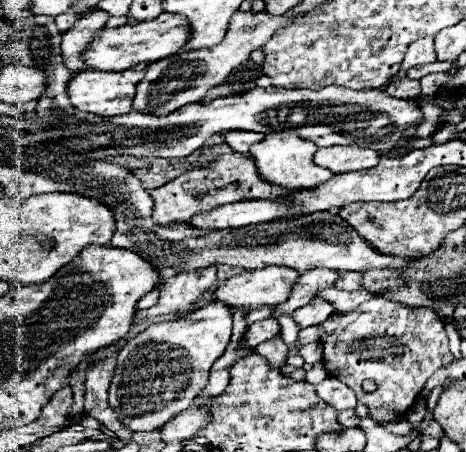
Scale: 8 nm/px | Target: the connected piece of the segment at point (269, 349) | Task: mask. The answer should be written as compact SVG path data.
M277 334L277 338L273 340L267 340L263 344L257 346L257 354L265 356L269 360L269 364L273 364L275 368L281 368L285 364L285 358L287 358L287 344L281 340L281 334Z

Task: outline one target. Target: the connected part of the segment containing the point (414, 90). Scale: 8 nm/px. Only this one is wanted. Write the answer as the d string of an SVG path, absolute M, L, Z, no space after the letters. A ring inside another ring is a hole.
M403 78L399 82L391 82L385 86L385 92L389 92L389 96L393 98L417 98L421 88L419 88L419 82L417 80L411 80L411 78Z

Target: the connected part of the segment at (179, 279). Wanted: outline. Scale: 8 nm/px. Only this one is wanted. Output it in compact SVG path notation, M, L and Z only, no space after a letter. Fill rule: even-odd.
M201 268L197 272L179 272L169 280L161 280L159 284L159 302L149 308L141 310L137 318L159 318L171 316L179 318L179 312L185 312L191 302L195 302L211 284L217 280L215 268Z

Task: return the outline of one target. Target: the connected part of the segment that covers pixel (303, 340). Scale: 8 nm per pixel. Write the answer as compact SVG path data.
M309 326L309 328L305 328L305 330L301 330L301 332L299 332L297 342L299 342L299 346L305 346L305 344L315 342L315 340L317 340L317 336L319 336L319 328L317 328L317 326Z

